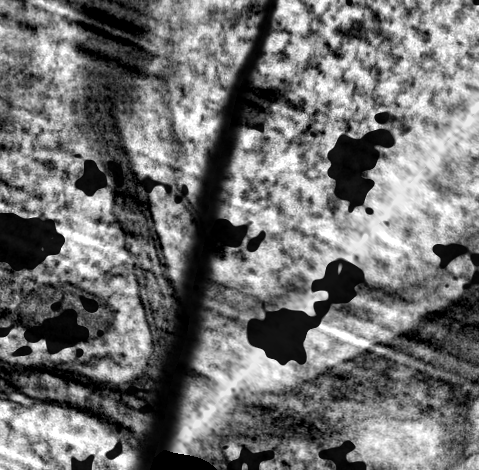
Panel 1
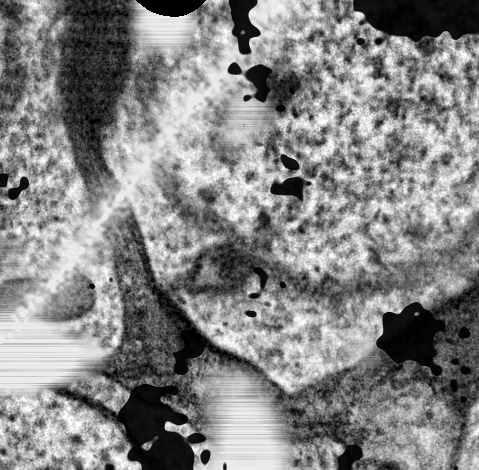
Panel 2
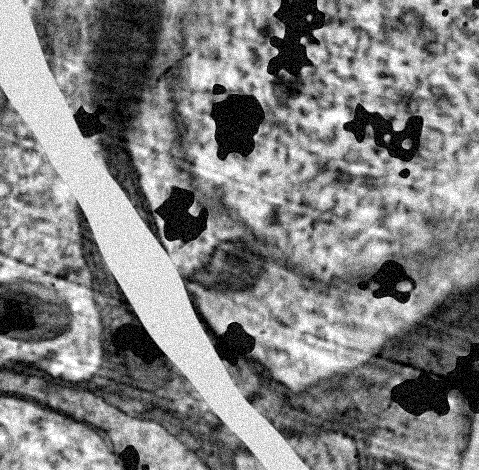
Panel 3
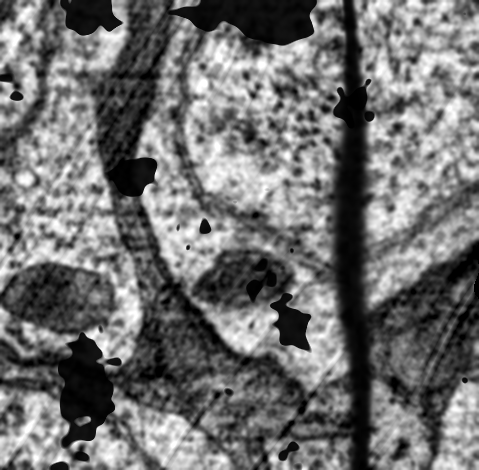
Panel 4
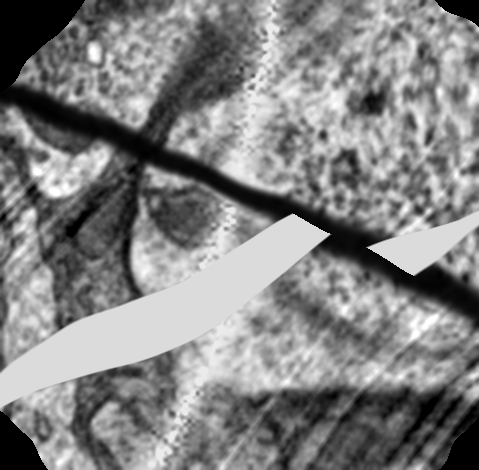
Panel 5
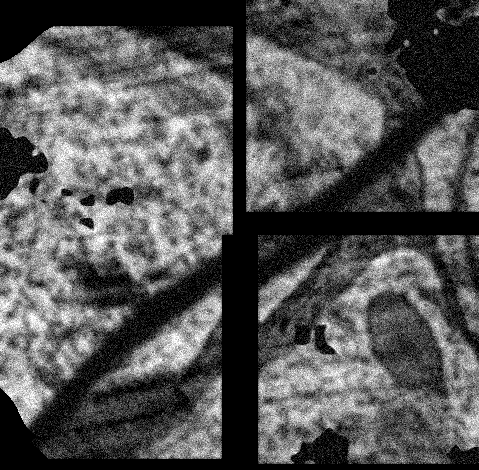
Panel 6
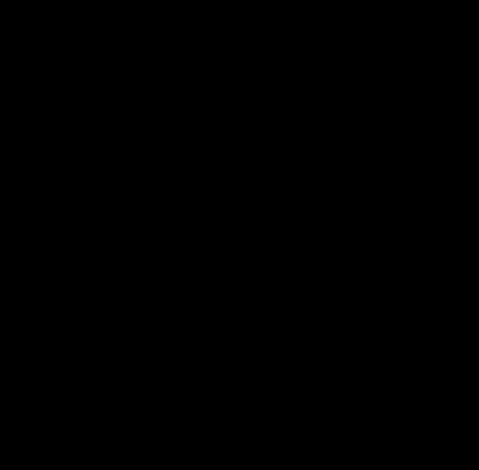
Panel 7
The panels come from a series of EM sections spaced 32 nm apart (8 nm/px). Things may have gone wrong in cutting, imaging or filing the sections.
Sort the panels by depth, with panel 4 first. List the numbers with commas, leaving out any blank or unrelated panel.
4, 5, 3, 2, 6, 1

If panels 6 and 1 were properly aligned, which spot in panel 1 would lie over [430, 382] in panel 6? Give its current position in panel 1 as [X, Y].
[19, 310]

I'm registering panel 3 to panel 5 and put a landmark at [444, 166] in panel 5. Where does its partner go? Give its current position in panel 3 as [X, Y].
[341, 17]

